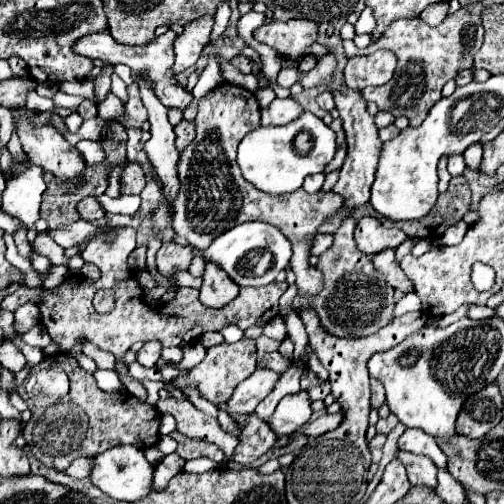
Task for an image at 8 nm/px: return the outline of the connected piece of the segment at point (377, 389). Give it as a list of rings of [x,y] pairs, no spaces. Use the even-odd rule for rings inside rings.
[[[372,379],[372,407],[380,407],[384,403],[384,385],[378,379]]]

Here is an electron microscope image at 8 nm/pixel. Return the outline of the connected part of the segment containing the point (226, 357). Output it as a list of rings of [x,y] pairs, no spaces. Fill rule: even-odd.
[[[240,339],[236,343],[220,343],[214,345],[210,349],[206,349],[206,357],[202,363],[198,363],[196,367],[192,367],[186,375],[178,375],[174,379],[174,385],[178,387],[186,387],[192,385],[200,391],[200,395],[204,399],[208,399],[214,405],[220,403],[228,403],[234,389],[252,375],[252,371],[256,369],[256,347],[255,341],[251,339]]]

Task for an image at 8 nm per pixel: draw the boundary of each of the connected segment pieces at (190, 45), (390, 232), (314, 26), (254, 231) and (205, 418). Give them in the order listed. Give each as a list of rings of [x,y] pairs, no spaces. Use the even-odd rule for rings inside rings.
[[[202,15],[200,19],[184,25],[182,35],[174,41],[176,61],[174,61],[174,73],[180,73],[188,67],[192,67],[204,47],[210,43],[210,33],[214,27],[214,15]]]
[[[362,217],[356,225],[354,239],[356,239],[356,245],[362,253],[374,255],[386,247],[396,249],[406,239],[406,233],[398,227],[384,225],[376,217]]]
[[[290,19],[284,25],[258,27],[254,39],[272,47],[284,59],[302,59],[318,39],[318,23],[310,19]]]
[[[248,221],[238,227],[232,227],[224,235],[216,237],[212,245],[202,251],[204,259],[212,259],[224,271],[240,285],[268,285],[276,279],[280,271],[284,271],[292,257],[292,241],[280,231],[280,227],[268,223],[268,221]],[[262,263],[262,265],[260,265]]]
[[[173,397],[159,400],[157,410],[161,414],[171,414],[177,421],[177,431],[191,439],[202,439],[214,443],[224,453],[224,463],[228,463],[238,447],[238,437],[226,433],[218,421],[206,413],[200,413],[190,401],[179,401]]]

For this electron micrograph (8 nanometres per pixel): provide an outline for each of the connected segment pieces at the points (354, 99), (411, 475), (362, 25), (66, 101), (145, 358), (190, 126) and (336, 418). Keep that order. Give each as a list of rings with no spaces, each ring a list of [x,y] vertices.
[[[342,85],[338,91],[334,91],[334,101],[336,101],[336,109],[340,113],[342,127],[346,131],[346,143],[348,143],[348,155],[340,169],[340,179],[336,181],[334,189],[336,189],[336,193],[340,193],[344,197],[346,207],[358,207],[370,199],[370,187],[374,181],[374,171],[376,171],[382,141],[378,137],[378,127],[374,125],[374,117],[366,111],[366,101],[362,99],[360,91],[354,91],[354,89],[348,89],[346,85]]]
[[[398,451],[396,459],[404,463],[408,471],[408,479],[412,485],[428,485],[436,487],[436,465],[426,455],[416,455],[410,451]]]
[[[366,7],[362,12],[354,25],[355,32],[357,35],[370,34],[374,27],[376,26],[376,21],[374,20],[373,11],[370,7]]]
[[[58,91],[52,99],[54,99],[54,105],[56,105],[56,107],[62,107],[62,109],[76,109],[84,100],[82,97],[72,97],[72,95],[66,95],[64,91],[62,91],[62,93]]]
[[[146,341],[138,351],[138,363],[144,367],[152,367],[160,359],[160,353],[162,353],[160,341]]]
[[[182,119],[174,127],[174,133],[176,133],[176,147],[178,147],[178,151],[182,151],[194,139],[194,135],[196,135],[196,123]]]
[[[344,411],[324,413],[324,415],[320,415],[316,421],[312,421],[312,423],[304,429],[304,433],[310,435],[310,437],[320,437],[320,435],[332,431],[334,427],[338,427],[342,421],[344,421]]]

